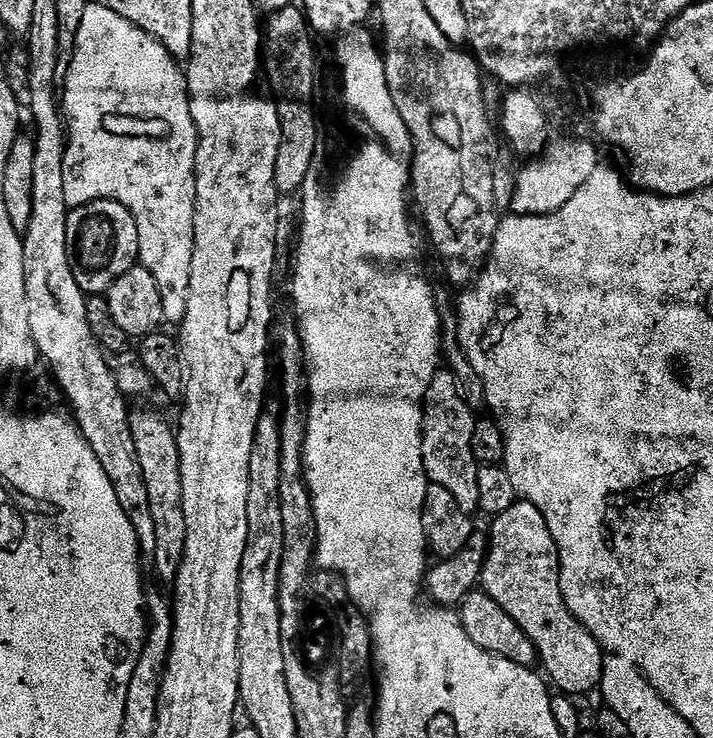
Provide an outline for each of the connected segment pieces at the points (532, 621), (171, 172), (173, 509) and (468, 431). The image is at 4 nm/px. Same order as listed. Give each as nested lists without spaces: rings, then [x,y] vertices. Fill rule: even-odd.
[[[518,500],[510,510],[495,517],[491,524],[492,541],[480,583],[483,591],[494,598],[500,608],[506,610],[534,642],[541,667],[543,664],[545,668],[543,671],[550,680],[552,678],[551,683],[554,686],[556,684],[563,695],[576,698],[579,697],[578,694],[596,690],[601,685],[604,651],[590,632],[574,618],[572,611],[566,606],[565,599],[562,598],[560,555],[541,512],[532,503]]]
[[[89,3],[86,14],[82,14],[82,26],[78,30],[74,58],[66,69],[68,81],[62,84],[62,108],[66,113],[66,135],[68,149],[64,155],[64,181],[66,182],[66,202],[69,209],[79,208],[81,204],[89,204],[95,200],[113,200],[126,206],[136,218],[140,231],[139,263],[150,274],[154,274],[154,282],[158,282],[158,294],[162,294],[162,314],[165,321],[178,326],[186,318],[186,302],[190,302],[190,274],[194,262],[194,230],[196,229],[196,151],[198,150],[198,134],[194,126],[194,118],[190,114],[190,98],[188,97],[188,77],[185,69],[146,30],[134,26],[134,22],[126,22],[122,14],[114,14],[114,10],[106,10],[106,6]]]
[[[133,411],[128,417],[134,434],[134,450],[146,478],[146,494],[150,497],[150,515],[154,518],[156,538],[156,572],[168,582],[175,581],[186,550],[186,510],[182,510],[182,470],[176,432],[156,412]]]
[[[437,371],[435,378],[430,382],[430,390],[426,390],[426,398],[424,399],[424,425],[422,426],[424,469],[431,483],[450,490],[454,502],[458,502],[458,506],[462,506],[464,512],[472,514],[480,506],[478,502],[478,470],[481,465],[477,464],[474,458],[474,450],[472,449],[474,426],[478,416],[477,413],[472,413],[471,406],[464,401],[464,396],[460,393],[460,384],[456,381],[455,374],[444,371]]]

